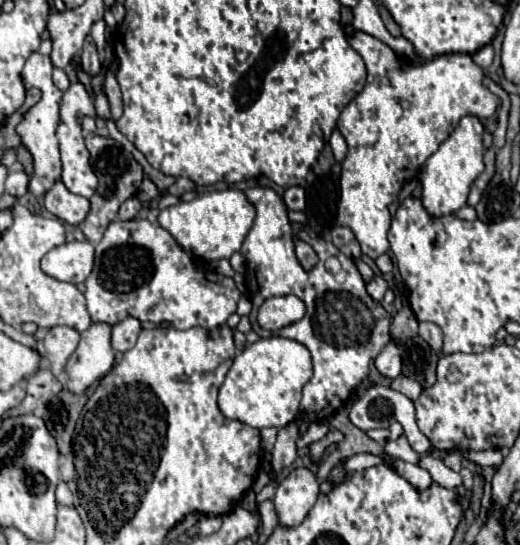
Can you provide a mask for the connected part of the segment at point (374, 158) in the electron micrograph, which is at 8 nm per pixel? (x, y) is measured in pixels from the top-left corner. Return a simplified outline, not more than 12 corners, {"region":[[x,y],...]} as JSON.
{"region":[[347,35],[367,83],[341,111],[337,223],[377,259],[389,203],[463,115],[499,99],[471,55],[419,65]]}

